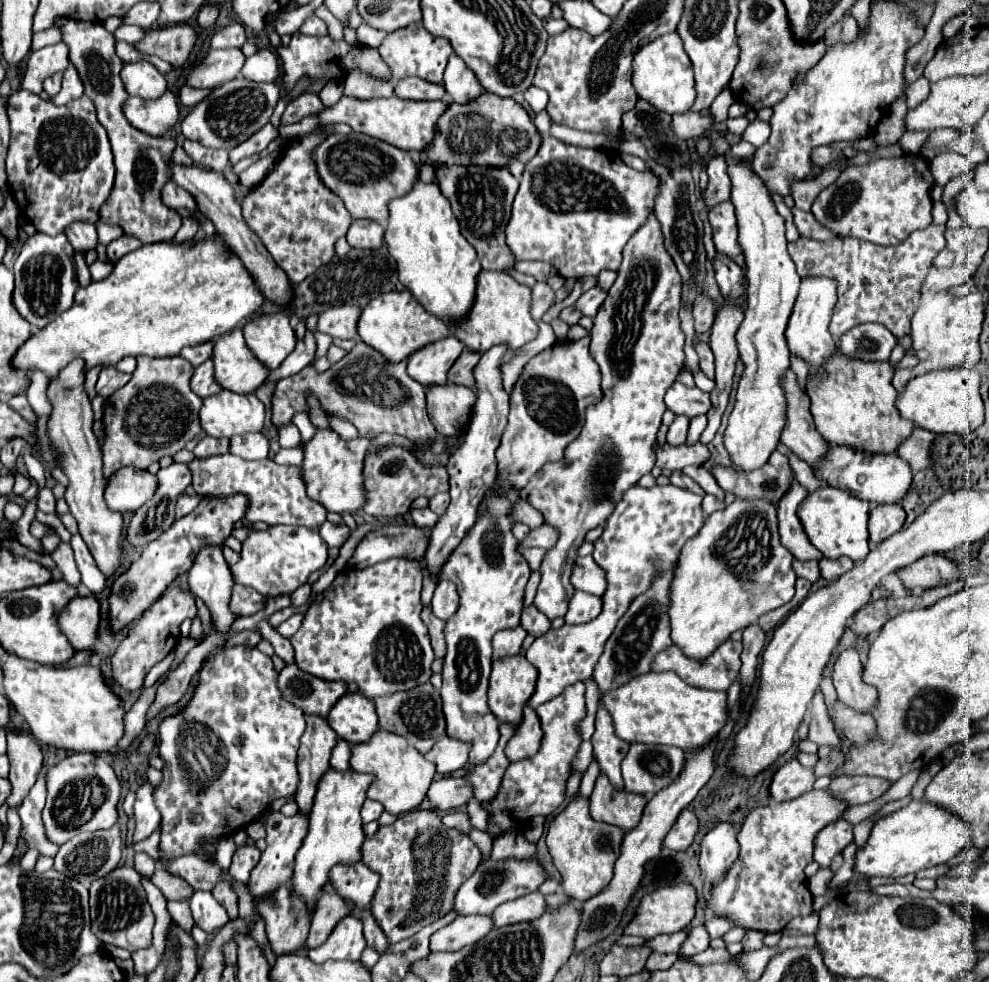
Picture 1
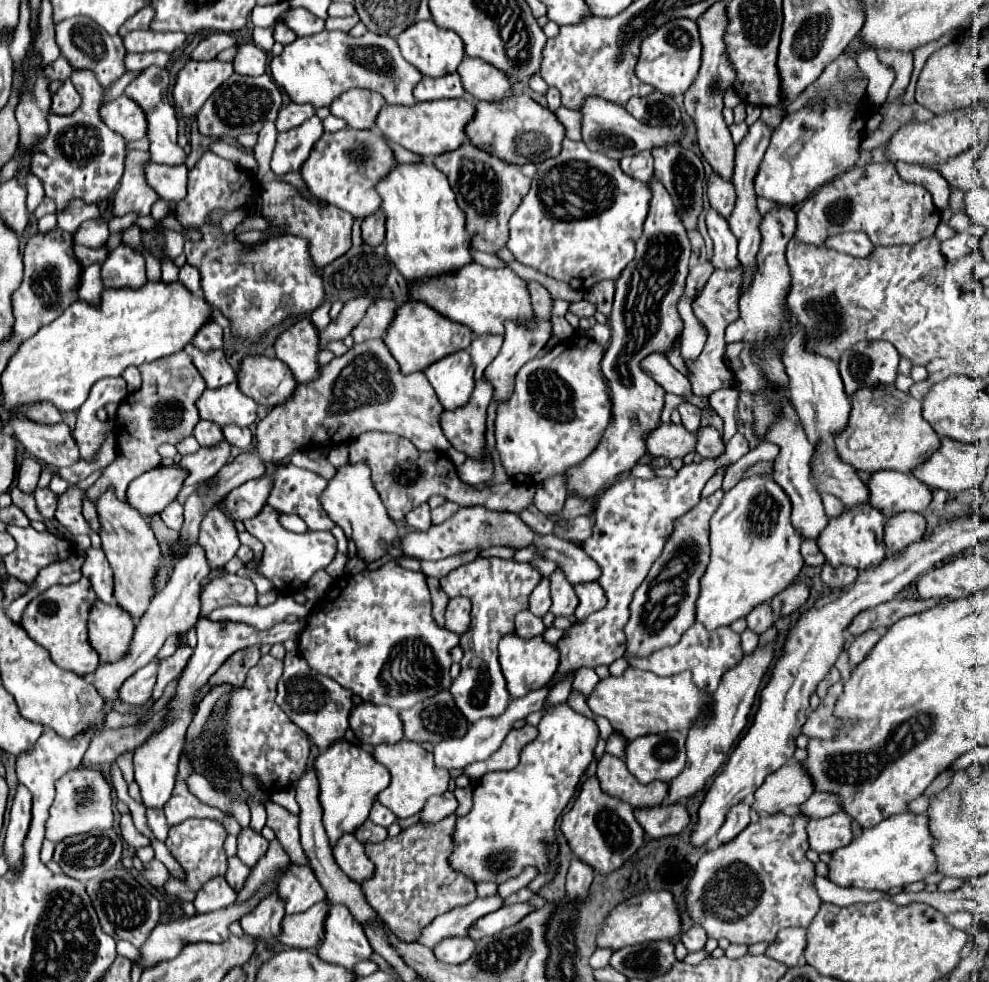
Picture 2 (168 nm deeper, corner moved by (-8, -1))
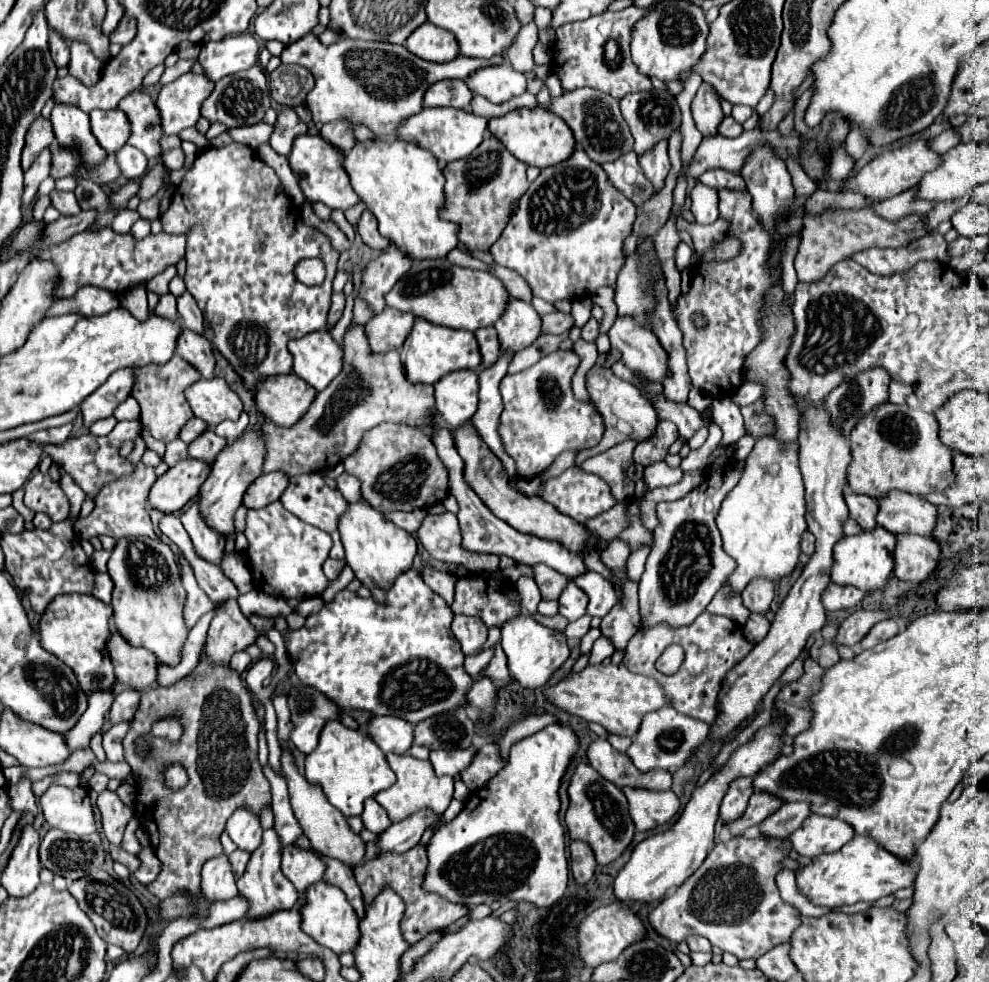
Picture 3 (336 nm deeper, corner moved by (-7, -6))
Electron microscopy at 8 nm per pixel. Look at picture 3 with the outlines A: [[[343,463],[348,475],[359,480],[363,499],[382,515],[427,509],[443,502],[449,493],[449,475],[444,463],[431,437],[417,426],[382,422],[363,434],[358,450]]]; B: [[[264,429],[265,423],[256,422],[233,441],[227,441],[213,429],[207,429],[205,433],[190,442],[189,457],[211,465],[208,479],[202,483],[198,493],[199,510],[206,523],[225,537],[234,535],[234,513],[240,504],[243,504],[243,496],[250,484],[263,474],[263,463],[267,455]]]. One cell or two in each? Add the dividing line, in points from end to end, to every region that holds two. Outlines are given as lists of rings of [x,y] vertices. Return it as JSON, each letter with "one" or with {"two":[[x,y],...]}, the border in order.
{"A":"one","B":{"two":[[229,441],[213,460],[212,465]]}}

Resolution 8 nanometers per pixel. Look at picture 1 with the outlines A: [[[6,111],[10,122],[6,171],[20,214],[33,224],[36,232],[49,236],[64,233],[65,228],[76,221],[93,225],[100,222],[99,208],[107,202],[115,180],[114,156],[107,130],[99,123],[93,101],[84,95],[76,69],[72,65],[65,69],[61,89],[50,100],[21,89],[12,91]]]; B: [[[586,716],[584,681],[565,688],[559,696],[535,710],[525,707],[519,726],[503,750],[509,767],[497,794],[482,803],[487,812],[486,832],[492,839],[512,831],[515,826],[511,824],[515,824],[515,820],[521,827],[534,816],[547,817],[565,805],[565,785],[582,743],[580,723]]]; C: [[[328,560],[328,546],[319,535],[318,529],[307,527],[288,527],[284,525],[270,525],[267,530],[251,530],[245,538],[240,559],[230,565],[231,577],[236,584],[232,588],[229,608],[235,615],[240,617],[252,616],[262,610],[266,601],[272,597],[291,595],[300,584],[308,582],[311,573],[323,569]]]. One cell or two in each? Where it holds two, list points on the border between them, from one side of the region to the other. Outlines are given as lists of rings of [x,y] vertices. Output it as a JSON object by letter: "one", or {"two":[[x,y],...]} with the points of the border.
{"A":{"two":[[83,95],[71,99],[63,105],[57,105],[49,101]]},"B":{"two":[[535,710],[542,731],[538,748],[532,755],[509,763]]},"C":{"two":[[236,584],[243,583],[249,585],[267,599]]}}

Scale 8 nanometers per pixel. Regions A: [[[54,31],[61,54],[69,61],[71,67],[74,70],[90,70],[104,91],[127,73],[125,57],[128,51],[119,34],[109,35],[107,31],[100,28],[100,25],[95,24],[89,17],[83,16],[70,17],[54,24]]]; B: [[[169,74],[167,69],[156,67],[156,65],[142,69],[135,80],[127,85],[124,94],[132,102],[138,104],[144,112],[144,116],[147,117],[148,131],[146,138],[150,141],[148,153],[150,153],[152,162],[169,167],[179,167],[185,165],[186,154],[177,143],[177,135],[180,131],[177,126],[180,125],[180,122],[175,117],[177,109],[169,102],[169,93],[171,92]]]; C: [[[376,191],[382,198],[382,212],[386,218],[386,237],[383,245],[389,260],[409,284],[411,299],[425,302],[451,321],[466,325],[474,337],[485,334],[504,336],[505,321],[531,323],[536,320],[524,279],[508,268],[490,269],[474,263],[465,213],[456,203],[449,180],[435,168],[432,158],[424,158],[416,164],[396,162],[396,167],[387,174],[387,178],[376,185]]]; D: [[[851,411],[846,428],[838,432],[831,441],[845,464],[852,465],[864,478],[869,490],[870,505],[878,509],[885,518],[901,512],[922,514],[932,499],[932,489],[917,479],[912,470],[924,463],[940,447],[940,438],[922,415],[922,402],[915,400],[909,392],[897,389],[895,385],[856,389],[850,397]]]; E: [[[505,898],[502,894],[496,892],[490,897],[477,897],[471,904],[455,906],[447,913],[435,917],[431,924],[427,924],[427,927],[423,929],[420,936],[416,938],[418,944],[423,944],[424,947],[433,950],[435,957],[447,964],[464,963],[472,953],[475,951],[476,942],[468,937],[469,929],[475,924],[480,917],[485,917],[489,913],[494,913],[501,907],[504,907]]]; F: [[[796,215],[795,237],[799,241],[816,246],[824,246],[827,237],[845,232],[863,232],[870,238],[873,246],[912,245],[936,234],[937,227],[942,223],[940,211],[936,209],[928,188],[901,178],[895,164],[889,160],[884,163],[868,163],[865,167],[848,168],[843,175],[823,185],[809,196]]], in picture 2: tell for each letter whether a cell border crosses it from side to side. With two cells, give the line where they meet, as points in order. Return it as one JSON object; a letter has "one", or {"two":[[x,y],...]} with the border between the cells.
{"A":"one","B":"one","C":{"two":[[473,263],[454,272],[431,278],[425,277],[414,284],[409,284]]},"D":{"two":[[911,472],[880,469],[862,475]]},"E":{"two":[[467,935],[447,936],[433,949]]},"F":"one"}

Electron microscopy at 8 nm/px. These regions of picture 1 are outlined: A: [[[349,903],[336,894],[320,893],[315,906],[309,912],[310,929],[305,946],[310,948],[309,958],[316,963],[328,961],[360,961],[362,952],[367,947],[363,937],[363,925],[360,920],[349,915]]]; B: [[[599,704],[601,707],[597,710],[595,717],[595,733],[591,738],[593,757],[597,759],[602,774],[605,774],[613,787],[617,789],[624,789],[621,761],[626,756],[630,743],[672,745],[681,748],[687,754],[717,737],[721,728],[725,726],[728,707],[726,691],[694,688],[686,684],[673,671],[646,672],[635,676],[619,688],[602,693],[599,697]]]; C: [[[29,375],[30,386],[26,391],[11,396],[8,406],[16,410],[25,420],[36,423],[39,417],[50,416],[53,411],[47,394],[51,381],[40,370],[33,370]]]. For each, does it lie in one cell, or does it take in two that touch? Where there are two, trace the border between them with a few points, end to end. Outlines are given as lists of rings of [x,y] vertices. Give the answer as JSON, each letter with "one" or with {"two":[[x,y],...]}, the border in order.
{"A":{"two":[[348,913],[335,924],[321,943],[310,949]]},"B":{"two":[[601,705],[610,715],[614,732],[629,743]]},"C":{"two":[[25,391],[26,400],[38,417]]}}

